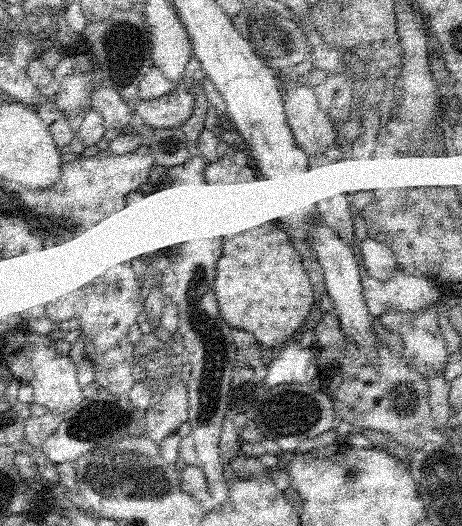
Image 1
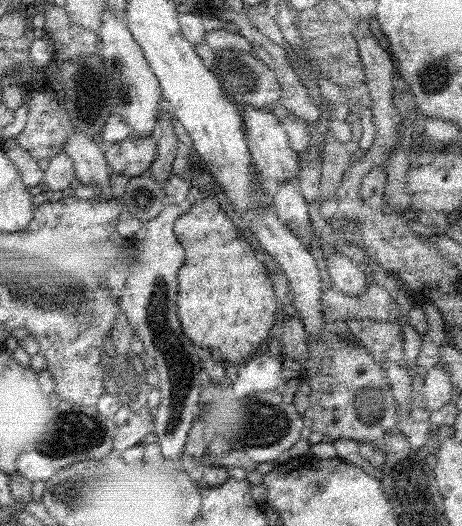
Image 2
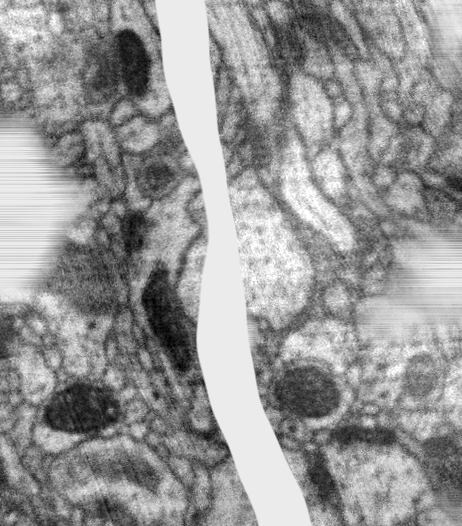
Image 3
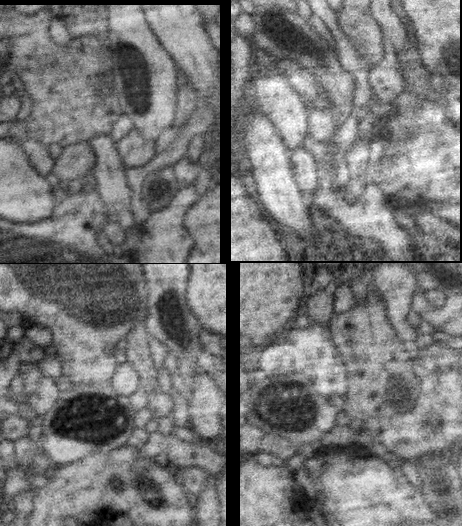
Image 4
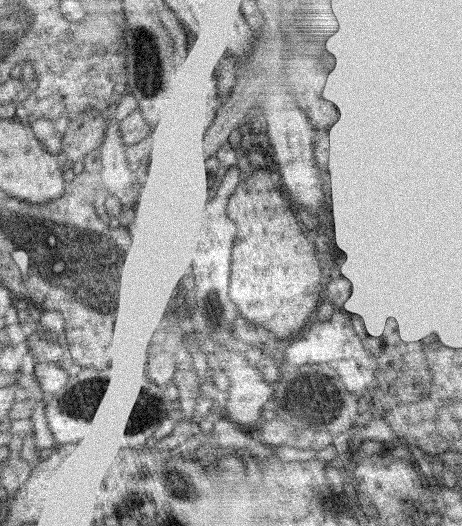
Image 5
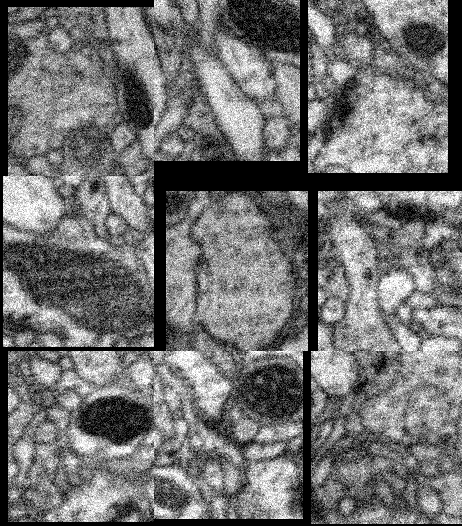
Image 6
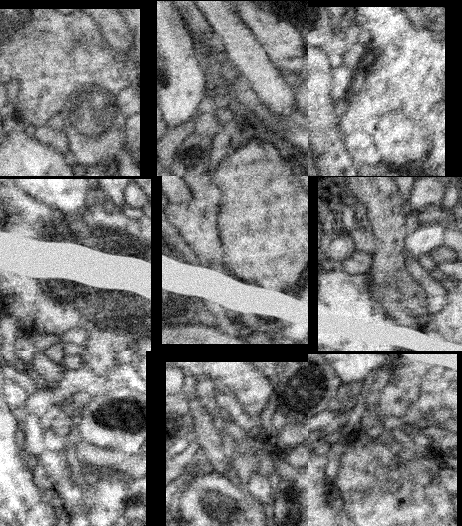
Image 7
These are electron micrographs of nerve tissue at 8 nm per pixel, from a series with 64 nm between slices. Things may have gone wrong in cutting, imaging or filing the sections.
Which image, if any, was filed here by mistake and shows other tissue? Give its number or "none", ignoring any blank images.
none

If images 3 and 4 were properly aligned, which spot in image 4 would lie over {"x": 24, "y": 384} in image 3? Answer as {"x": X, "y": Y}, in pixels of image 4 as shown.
{"x": 26, "y": 394}

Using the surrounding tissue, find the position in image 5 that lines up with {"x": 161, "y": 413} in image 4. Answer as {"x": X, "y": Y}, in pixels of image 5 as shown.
{"x": 193, "y": 405}

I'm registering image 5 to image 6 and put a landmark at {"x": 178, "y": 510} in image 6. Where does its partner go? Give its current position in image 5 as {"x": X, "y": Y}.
{"x": 195, "y": 505}

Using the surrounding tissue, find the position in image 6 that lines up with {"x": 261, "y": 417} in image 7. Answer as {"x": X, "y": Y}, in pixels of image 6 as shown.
{"x": 219, "y": 411}

